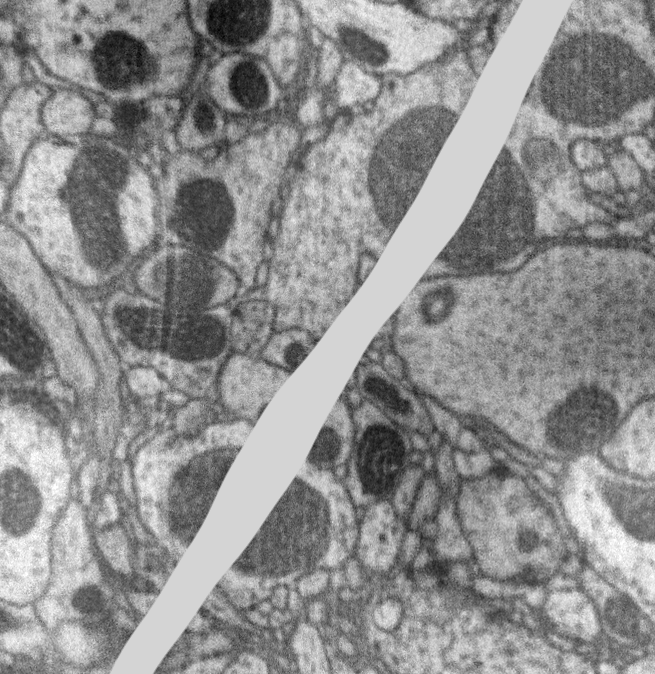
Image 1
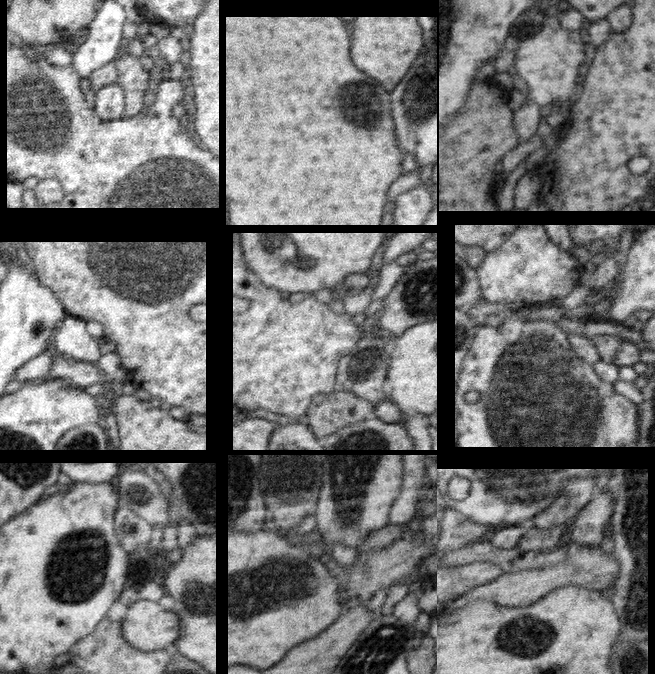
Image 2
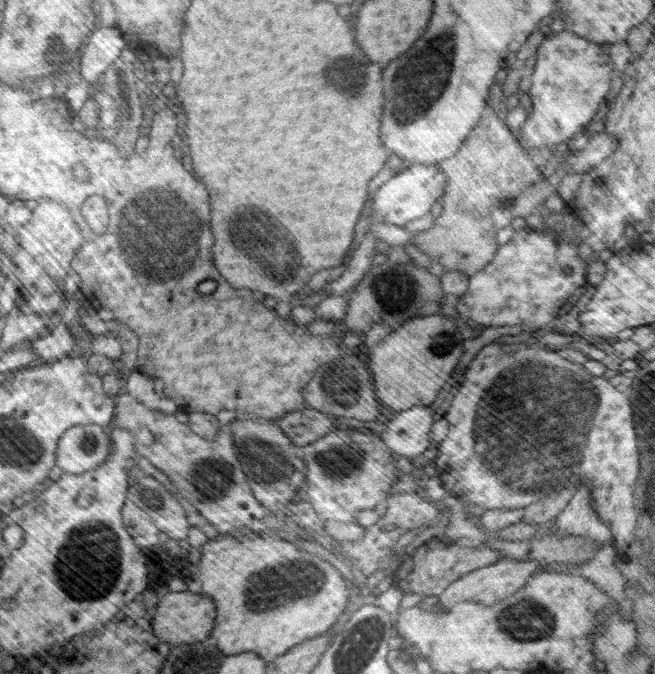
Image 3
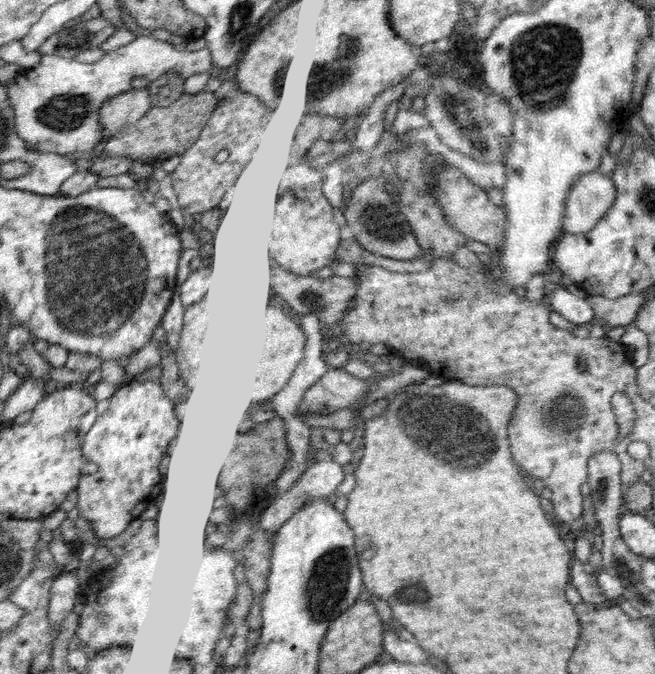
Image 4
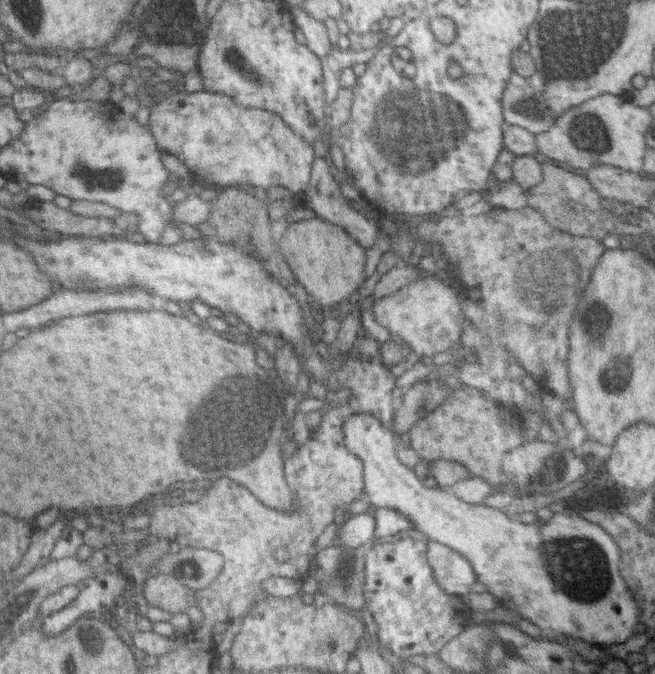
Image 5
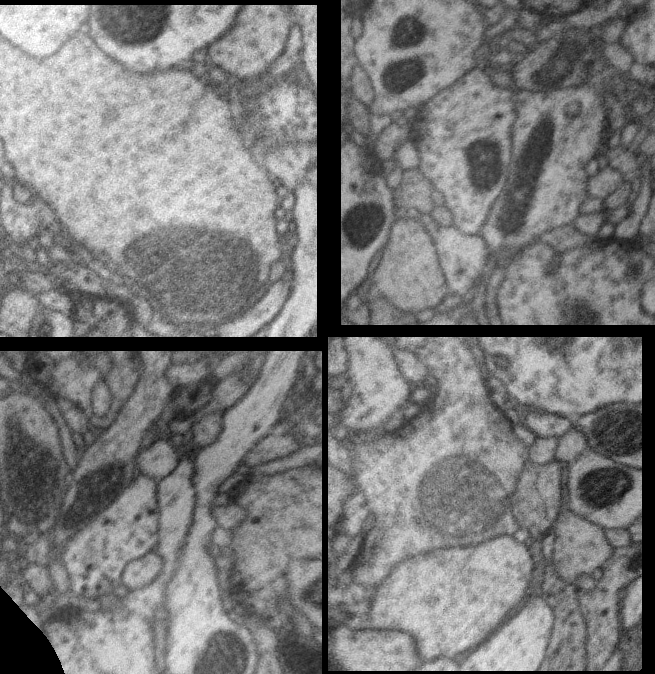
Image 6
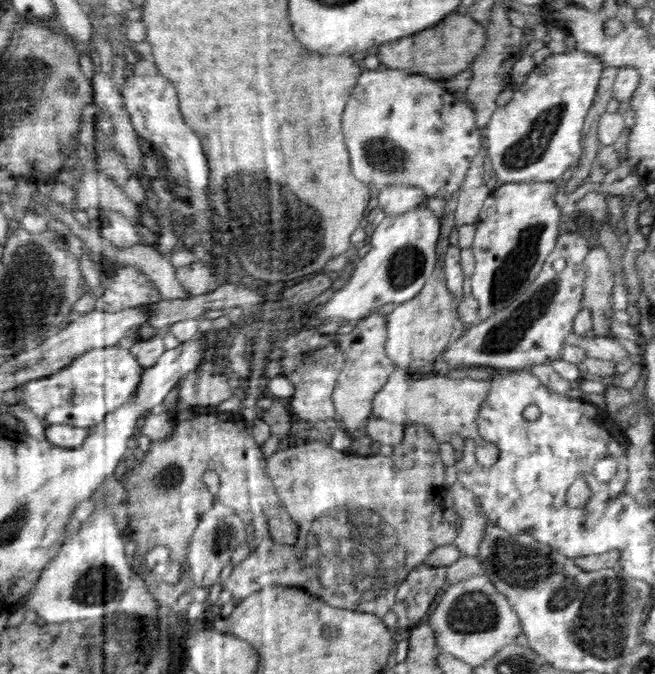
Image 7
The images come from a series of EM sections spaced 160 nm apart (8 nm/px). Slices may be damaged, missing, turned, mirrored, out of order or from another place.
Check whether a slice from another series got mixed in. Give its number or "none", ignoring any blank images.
none

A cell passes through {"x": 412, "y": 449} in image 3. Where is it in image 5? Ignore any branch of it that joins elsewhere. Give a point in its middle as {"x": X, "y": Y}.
{"x": 323, "y": 194}

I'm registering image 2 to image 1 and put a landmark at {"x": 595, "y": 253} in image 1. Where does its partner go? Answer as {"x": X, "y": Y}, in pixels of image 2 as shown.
{"x": 204, "y": 89}

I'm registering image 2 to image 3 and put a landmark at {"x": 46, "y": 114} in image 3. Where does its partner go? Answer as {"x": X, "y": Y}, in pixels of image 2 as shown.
{"x": 49, "y": 94}

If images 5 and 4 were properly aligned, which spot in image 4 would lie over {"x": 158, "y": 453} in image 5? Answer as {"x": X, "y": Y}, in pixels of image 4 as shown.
{"x": 499, "y": 502}

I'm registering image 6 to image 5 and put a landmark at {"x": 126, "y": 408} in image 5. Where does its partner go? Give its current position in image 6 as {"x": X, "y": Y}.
{"x": 152, "y": 184}

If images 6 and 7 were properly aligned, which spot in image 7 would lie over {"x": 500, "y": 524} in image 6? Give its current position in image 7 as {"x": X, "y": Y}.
{"x": 373, "y": 595}

